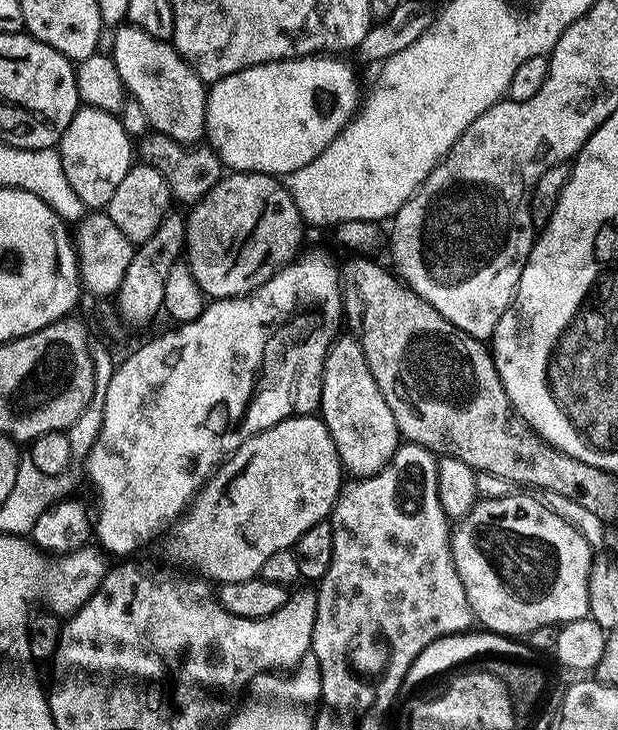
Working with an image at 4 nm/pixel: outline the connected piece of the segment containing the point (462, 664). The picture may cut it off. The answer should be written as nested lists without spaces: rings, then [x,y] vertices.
[[[476,631],[443,636],[430,642],[430,646],[426,646],[426,650],[422,650],[422,654],[418,654],[418,658],[410,666],[404,679],[403,691],[412,696],[420,696],[423,692],[435,693],[441,686],[447,685],[453,678],[465,672],[486,670],[491,665],[502,665],[505,661],[524,662],[529,659],[527,656],[530,648],[527,643],[511,636],[502,636],[499,632]]]

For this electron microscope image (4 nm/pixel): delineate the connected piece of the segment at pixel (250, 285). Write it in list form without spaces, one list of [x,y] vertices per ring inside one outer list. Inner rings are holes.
[[[232,172],[221,178],[210,191],[206,193],[197,204],[191,205],[187,213],[184,225],[184,247],[186,249],[186,263],[194,274],[198,286],[204,291],[205,297],[218,300],[228,300],[231,296],[247,296],[249,292],[258,289],[258,282],[268,281],[266,274],[279,272],[278,260],[282,262],[282,268],[293,263],[297,259],[296,251],[300,248],[300,239],[306,231],[300,218],[298,206],[294,206],[294,198],[288,193],[287,187],[277,177],[268,176],[265,172]],[[262,198],[268,198],[268,222],[272,224],[272,244],[264,246],[258,240],[250,244],[250,248],[244,250],[240,262],[228,272],[220,264],[220,234],[228,234],[230,228],[230,212],[240,212],[242,204],[262,204]],[[280,226],[280,244],[276,242]],[[254,246],[262,246],[264,256],[258,256],[254,252]],[[255,274],[258,278],[250,278]]]

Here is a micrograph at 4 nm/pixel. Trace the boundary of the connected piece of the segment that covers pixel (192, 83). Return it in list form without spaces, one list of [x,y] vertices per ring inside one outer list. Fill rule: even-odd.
[[[131,26],[117,27],[115,32],[116,41],[110,55],[118,66],[118,74],[124,79],[127,91],[144,111],[147,123],[179,144],[199,145],[206,136],[204,119],[208,98],[205,81],[179,56],[169,41],[155,40],[150,38],[150,34]]]

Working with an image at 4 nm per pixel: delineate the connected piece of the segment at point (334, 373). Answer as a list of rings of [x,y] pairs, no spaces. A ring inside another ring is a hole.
[[[340,338],[332,345],[324,363],[319,411],[324,425],[330,430],[330,438],[334,438],[341,469],[349,477],[374,476],[389,467],[402,437],[394,422],[394,414],[390,414],[390,406],[386,406],[386,398],[382,398],[382,390],[378,390],[378,382],[374,382],[370,374],[370,366],[366,366],[359,339]]]

